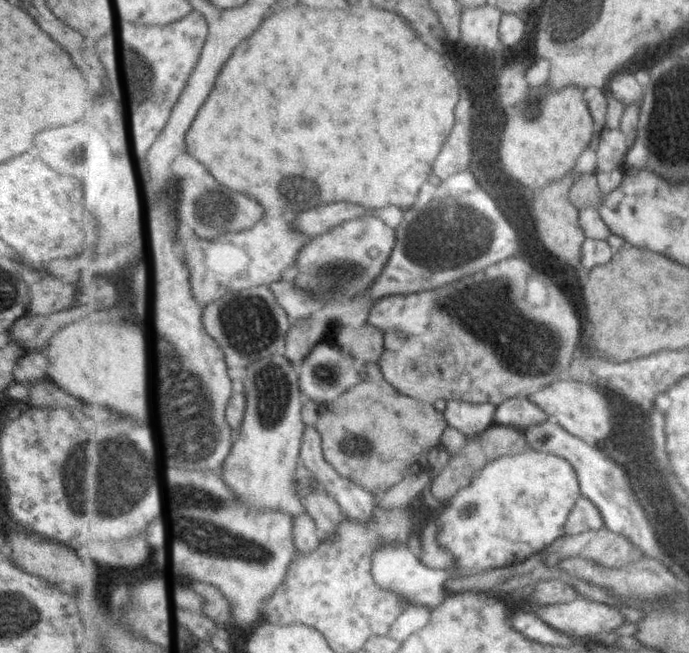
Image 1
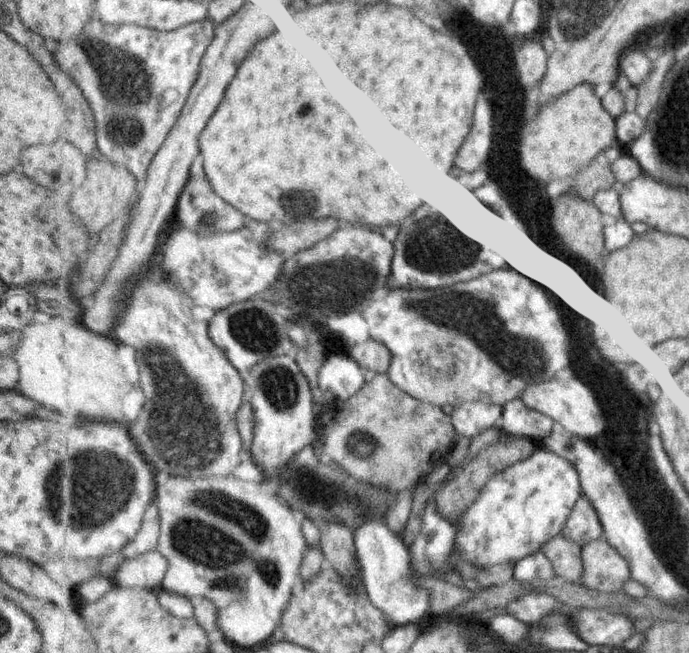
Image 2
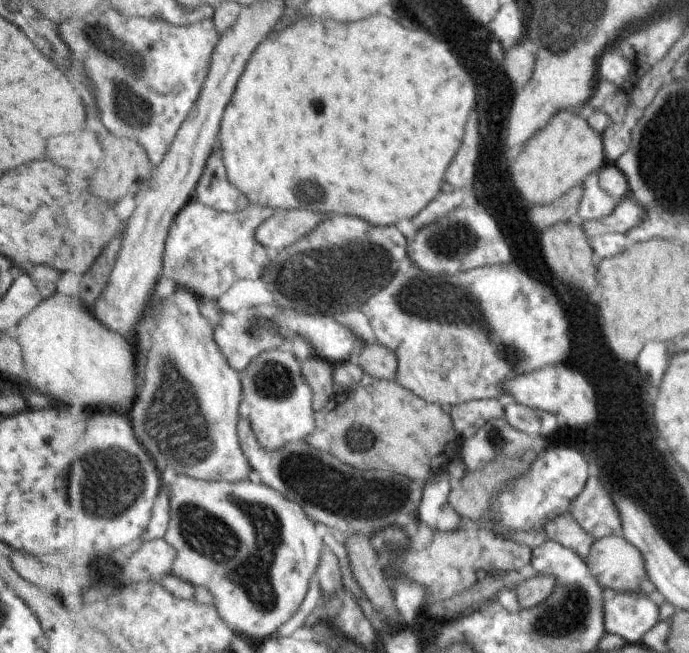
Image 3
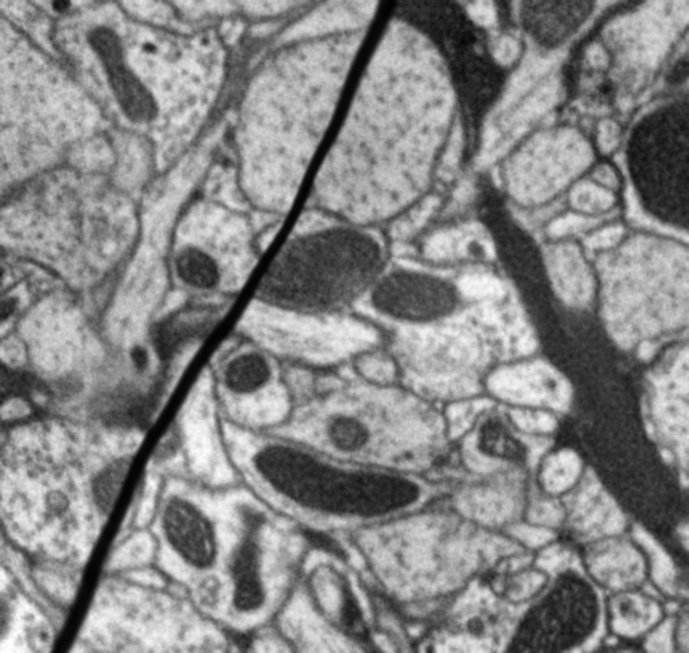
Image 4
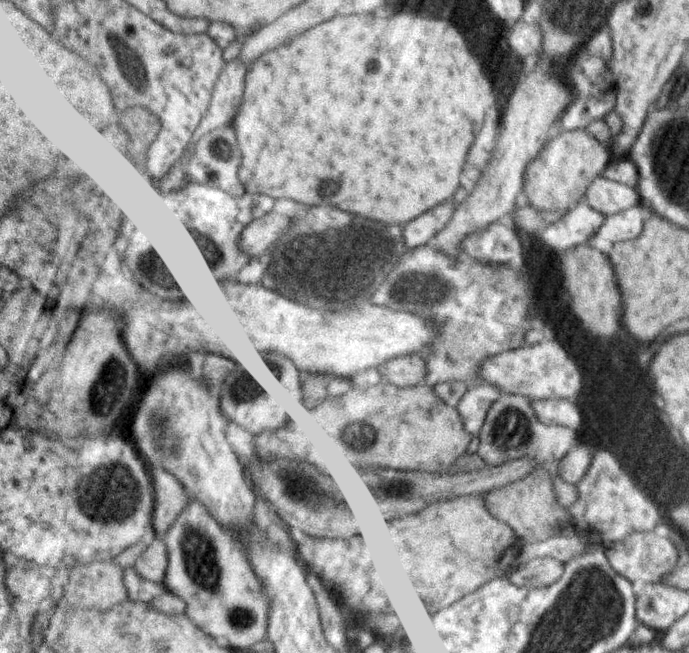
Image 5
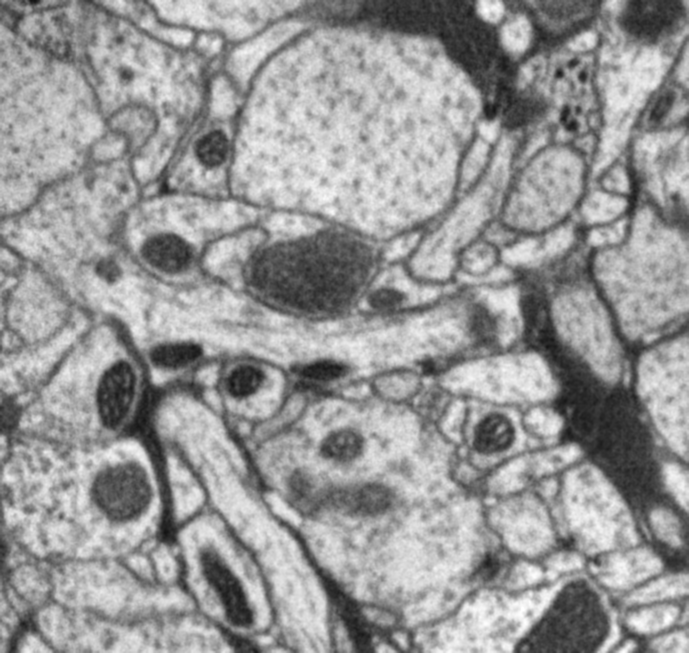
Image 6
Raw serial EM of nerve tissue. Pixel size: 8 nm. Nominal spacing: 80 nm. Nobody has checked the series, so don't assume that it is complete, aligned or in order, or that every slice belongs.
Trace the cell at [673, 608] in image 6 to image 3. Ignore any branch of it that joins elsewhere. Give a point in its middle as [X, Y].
[627, 615]

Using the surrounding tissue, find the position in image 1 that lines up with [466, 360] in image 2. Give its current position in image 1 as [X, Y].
[461, 359]

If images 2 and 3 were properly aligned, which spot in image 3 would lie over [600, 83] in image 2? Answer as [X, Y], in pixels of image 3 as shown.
[589, 94]

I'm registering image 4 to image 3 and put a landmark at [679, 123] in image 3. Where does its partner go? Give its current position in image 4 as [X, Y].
[674, 121]

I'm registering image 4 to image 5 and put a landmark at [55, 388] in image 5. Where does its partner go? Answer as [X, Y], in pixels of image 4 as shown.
[76, 382]

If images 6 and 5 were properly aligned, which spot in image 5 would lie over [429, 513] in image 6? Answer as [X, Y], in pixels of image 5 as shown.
[441, 505]

